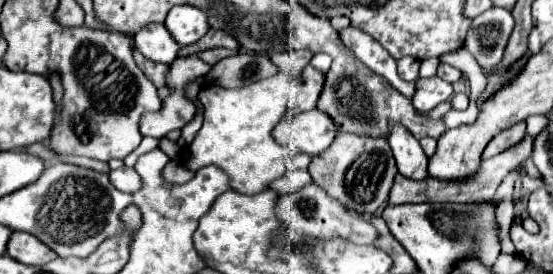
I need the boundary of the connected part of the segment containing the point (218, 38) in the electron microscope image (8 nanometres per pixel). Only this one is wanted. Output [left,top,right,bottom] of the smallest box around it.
[180,28,240,58]

